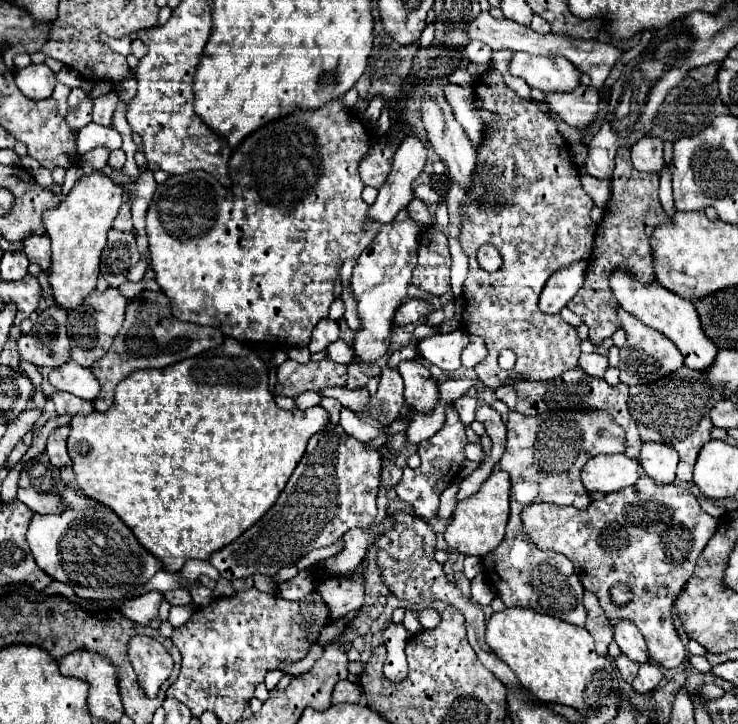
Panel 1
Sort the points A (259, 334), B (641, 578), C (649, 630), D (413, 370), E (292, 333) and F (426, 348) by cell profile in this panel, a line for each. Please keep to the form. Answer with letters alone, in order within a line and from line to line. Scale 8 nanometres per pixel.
A E
B C
D
F

